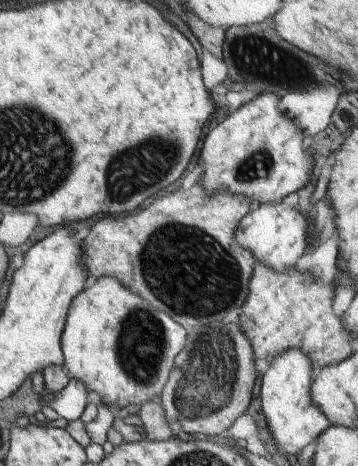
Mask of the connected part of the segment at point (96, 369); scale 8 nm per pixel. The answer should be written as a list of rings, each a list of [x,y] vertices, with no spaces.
[[[100,276],[92,279],[85,290],[82,290],[70,304],[61,337],[63,367],[68,372],[69,378],[86,382],[84,386],[90,392],[96,392],[100,396],[100,401],[115,411],[126,406],[140,407],[144,402],[163,393],[174,367],[174,360],[186,346],[187,334],[188,331],[176,320],[166,312],[158,312],[158,308],[152,306],[150,302],[130,292],[118,278]]]

